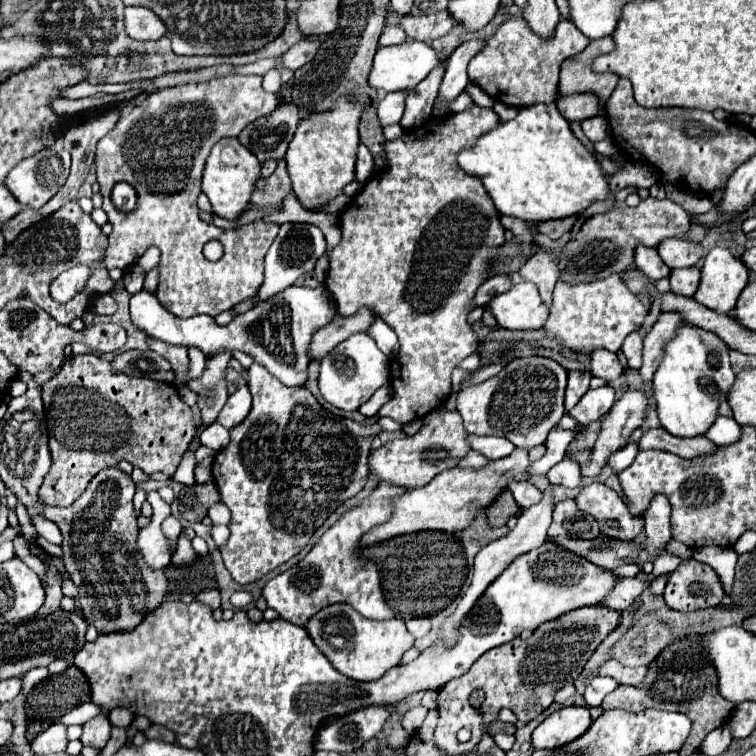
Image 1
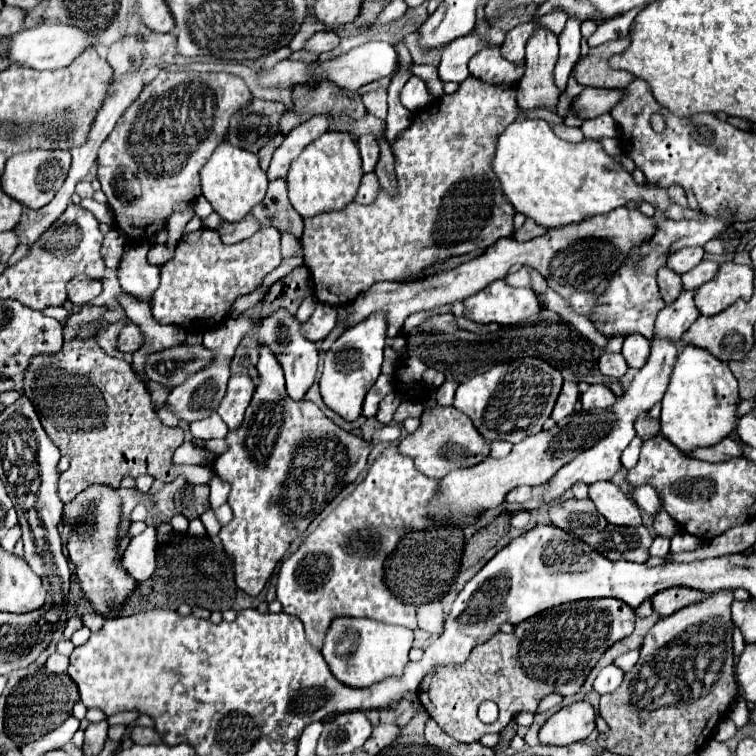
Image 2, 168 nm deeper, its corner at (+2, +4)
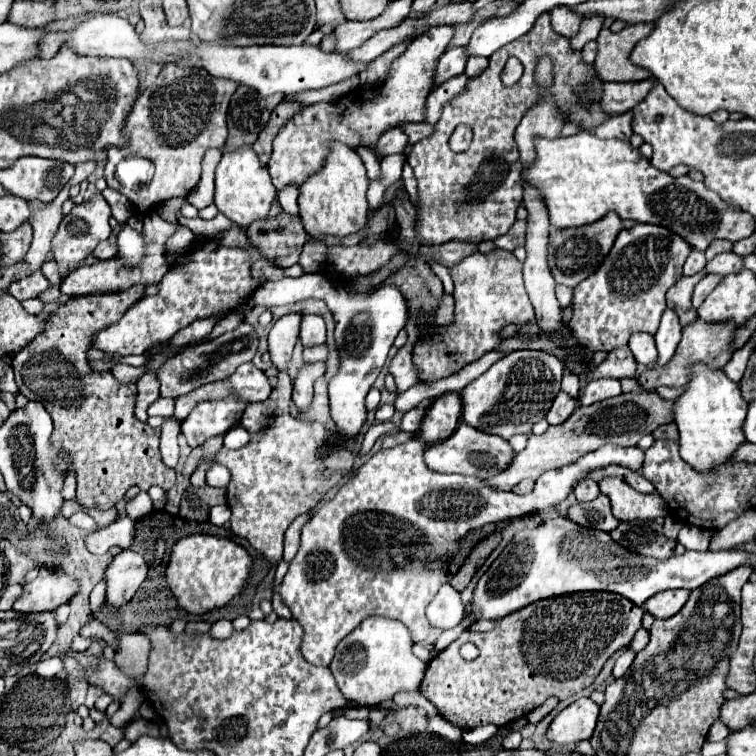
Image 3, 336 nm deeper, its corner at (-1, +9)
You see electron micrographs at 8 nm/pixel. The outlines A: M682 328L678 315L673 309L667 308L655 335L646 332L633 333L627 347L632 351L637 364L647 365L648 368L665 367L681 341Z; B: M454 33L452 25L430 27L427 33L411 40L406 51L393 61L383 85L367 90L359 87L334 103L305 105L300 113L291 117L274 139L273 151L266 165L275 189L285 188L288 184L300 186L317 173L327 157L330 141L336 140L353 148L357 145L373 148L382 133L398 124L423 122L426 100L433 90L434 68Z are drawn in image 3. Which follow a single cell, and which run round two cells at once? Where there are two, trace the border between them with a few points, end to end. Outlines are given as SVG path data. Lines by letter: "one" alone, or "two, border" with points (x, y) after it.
A: two, border (653, 335), (657, 350), (655, 365)
B: one

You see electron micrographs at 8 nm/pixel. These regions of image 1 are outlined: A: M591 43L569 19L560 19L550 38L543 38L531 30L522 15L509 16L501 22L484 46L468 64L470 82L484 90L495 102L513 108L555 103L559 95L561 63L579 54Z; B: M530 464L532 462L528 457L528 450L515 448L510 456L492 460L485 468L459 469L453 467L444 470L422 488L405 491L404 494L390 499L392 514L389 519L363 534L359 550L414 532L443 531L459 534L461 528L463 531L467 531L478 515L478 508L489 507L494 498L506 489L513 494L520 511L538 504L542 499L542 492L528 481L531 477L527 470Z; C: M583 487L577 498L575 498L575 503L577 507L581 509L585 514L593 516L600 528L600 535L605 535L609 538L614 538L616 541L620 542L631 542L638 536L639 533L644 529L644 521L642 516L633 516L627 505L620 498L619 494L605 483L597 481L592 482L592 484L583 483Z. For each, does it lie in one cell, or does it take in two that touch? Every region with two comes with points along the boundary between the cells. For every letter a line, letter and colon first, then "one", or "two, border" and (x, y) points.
A: one
B: two, border (527, 480), (525, 478), (512, 478), (507, 483), (508, 488)
C: one

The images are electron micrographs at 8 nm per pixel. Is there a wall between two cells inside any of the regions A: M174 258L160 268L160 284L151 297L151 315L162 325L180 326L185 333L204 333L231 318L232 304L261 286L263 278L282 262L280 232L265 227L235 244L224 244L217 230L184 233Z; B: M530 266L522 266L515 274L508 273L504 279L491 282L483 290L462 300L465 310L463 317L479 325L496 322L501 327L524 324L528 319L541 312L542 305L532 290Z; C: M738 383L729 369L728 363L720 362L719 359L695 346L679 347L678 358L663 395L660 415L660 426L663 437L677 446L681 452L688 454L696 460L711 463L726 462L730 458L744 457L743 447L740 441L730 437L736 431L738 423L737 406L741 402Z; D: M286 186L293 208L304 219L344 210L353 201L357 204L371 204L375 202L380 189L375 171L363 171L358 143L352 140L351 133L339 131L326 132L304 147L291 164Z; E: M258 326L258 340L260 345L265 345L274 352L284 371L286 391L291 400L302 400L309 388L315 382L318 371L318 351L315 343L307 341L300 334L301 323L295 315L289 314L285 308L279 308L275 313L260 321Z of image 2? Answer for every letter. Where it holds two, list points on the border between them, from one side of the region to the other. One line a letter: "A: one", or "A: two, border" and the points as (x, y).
A: one
B: two, border (503, 279), (511, 285), (531, 288)
C: two, border (729, 437), (721, 439), (714, 445), (698, 447), (688, 454)
D: two, border (366, 173), (359, 182), (354, 201)
E: one

